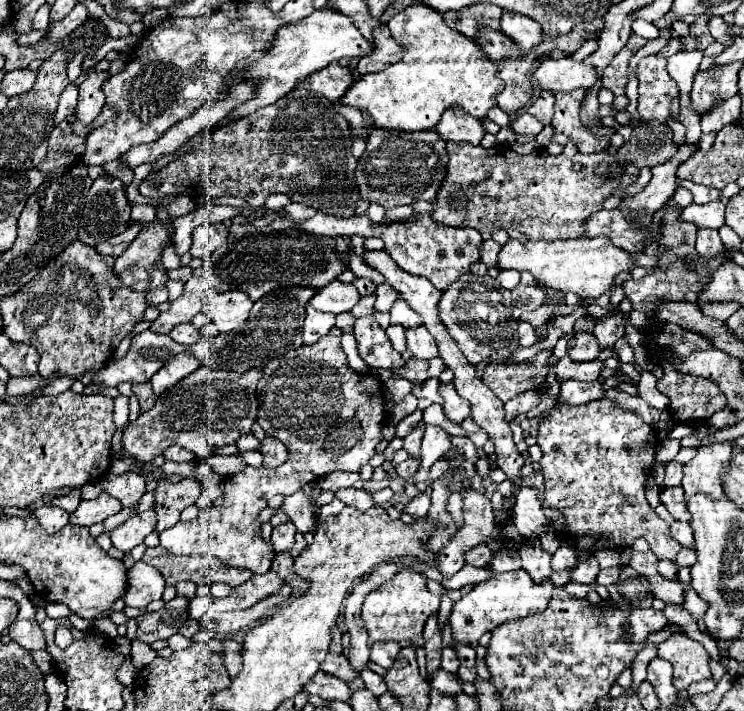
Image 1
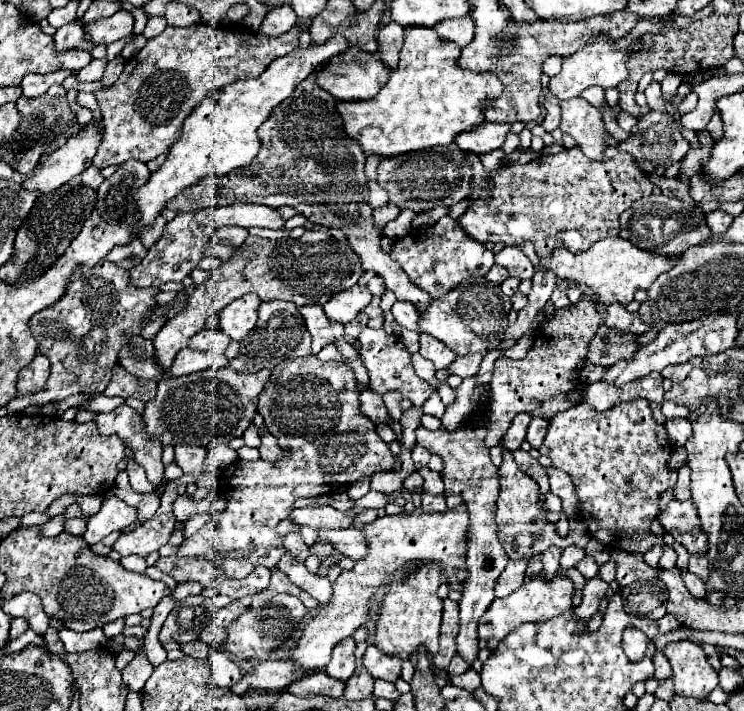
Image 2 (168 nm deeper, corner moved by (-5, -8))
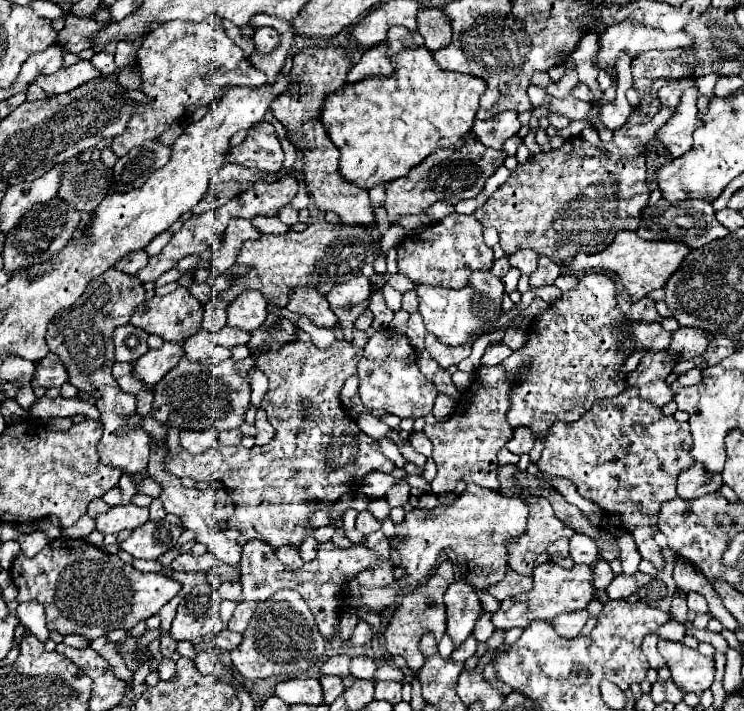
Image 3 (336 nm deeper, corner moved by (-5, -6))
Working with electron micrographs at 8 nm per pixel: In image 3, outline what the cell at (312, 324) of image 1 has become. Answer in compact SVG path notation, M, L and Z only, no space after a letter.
M296 289L286 309L308 317L316 327L334 329L338 325L338 317L332 313L326 297L322 297L316 289Z

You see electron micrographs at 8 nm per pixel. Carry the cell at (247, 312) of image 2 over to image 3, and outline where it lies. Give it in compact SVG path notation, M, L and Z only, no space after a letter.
M244 291L242 295L238 295L234 303L228 305L226 313L228 313L228 327L254 331L264 323L268 309L260 291Z

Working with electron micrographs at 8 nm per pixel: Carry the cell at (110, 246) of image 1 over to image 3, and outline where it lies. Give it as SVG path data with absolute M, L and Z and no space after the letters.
M142 249L142 251L135 251L123 257L116 262L114 267L128 275L135 275L146 263L148 263L148 253Z

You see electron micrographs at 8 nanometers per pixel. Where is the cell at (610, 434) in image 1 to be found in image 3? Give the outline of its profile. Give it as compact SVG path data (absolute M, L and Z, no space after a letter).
M626 389L618 397L610 397L606 401L596 401L592 409L588 409L578 421L564 423L556 421L546 433L546 445L542 457L538 461L540 469L546 469L550 475L566 477L576 487L584 499L598 503L598 507L608 515L620 521L620 529L634 535L638 551L642 559L654 563L660 571L664 569L662 549L654 541L654 533L658 531L658 511L660 505L668 499L676 497L676 479L678 473L688 469L694 459L690 455L690 425L678 423L674 417L666 417L660 407L652 405L638 397L636 389Z

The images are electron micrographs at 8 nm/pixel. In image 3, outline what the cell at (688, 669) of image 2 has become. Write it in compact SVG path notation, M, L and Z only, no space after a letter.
M664 639L658 643L658 651L666 659L666 665L672 671L672 681L682 689L682 693L702 693L710 689L714 681L714 659L700 655L684 643Z

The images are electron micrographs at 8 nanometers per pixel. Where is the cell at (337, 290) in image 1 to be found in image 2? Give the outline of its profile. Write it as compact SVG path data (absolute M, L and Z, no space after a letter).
M354 285L346 291L340 291L338 295L334 295L334 299L330 299L324 305L324 313L326 317L330 317L332 321L338 323L348 323L352 321L368 303L372 301L372 295L368 291L366 285Z

